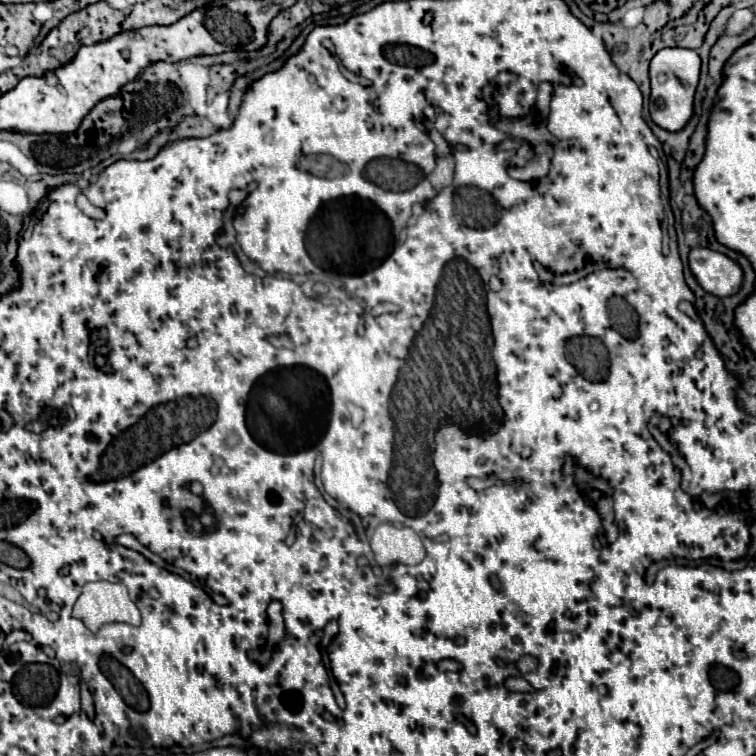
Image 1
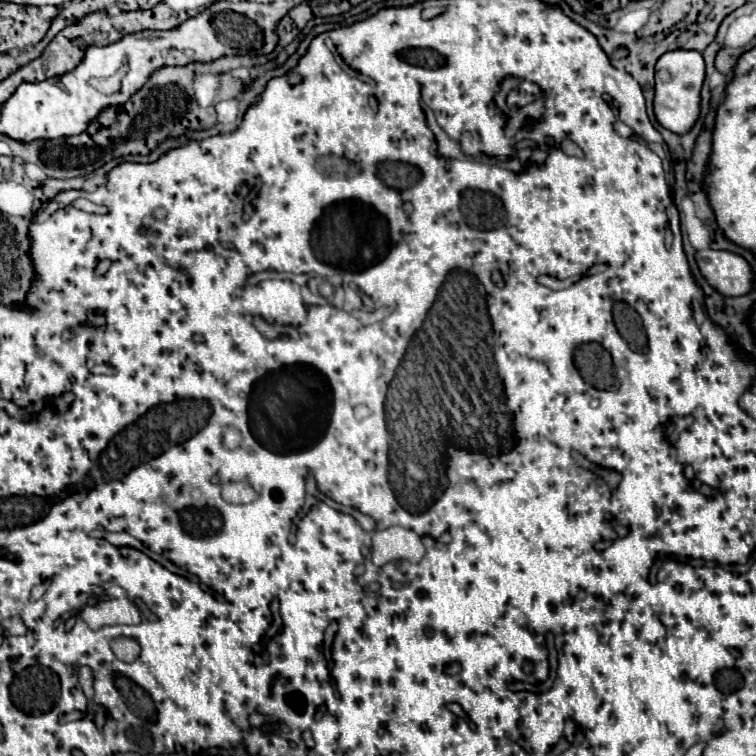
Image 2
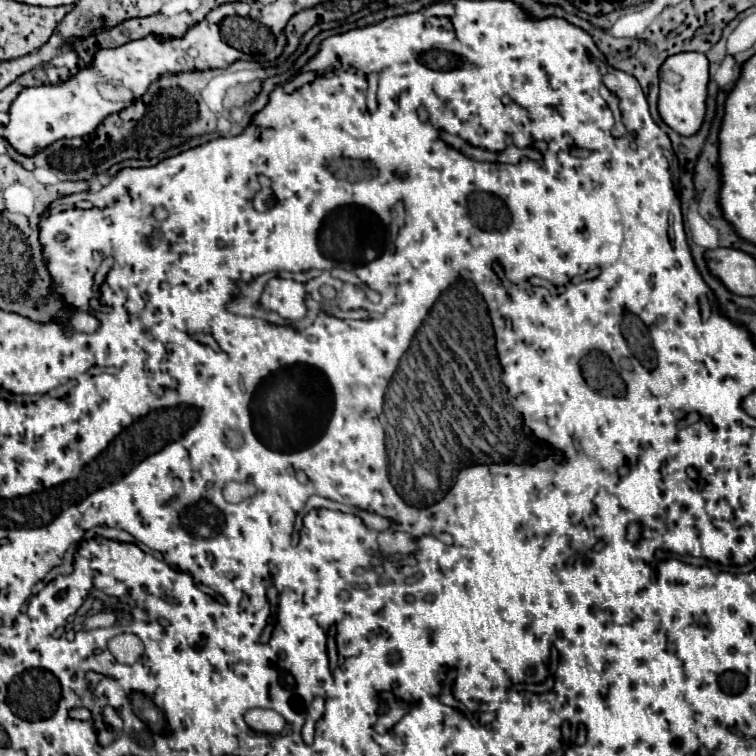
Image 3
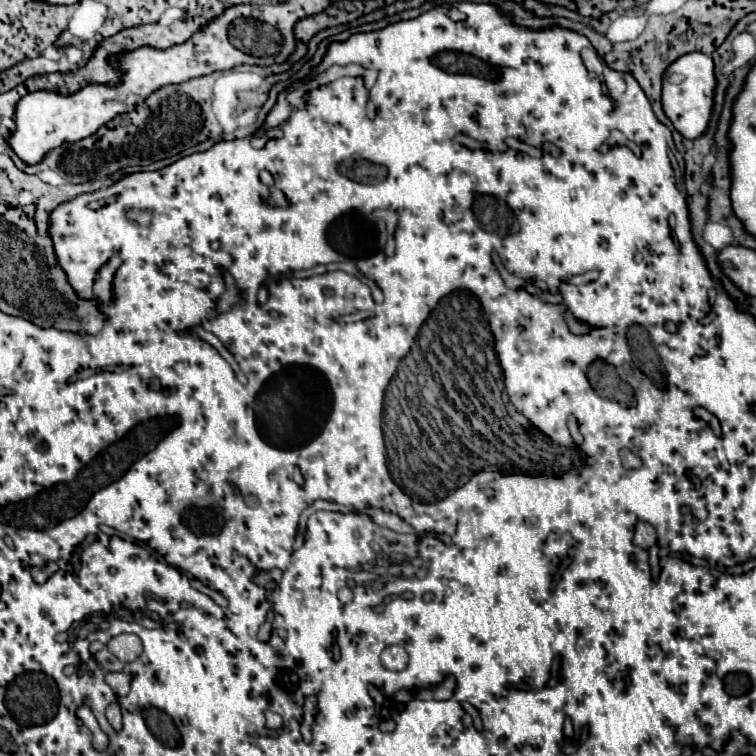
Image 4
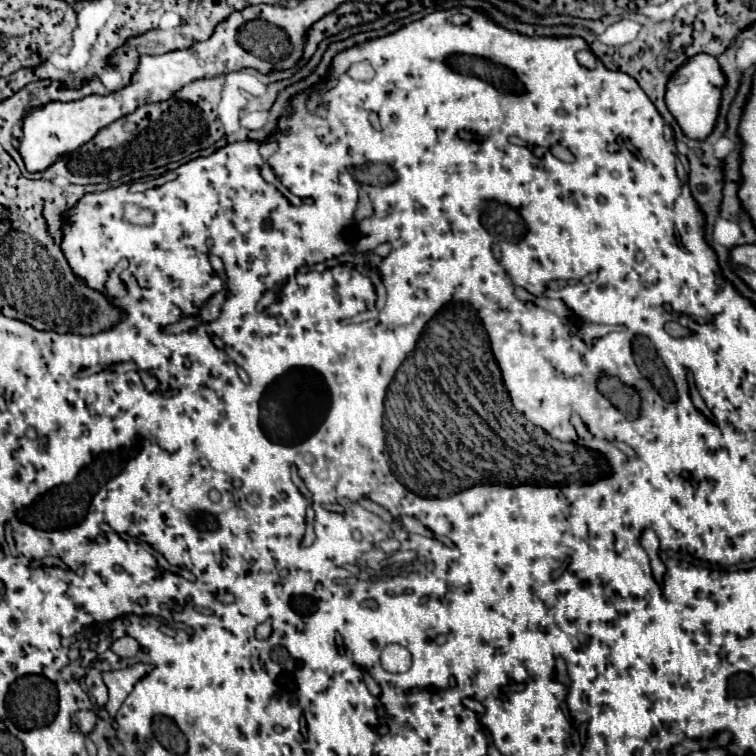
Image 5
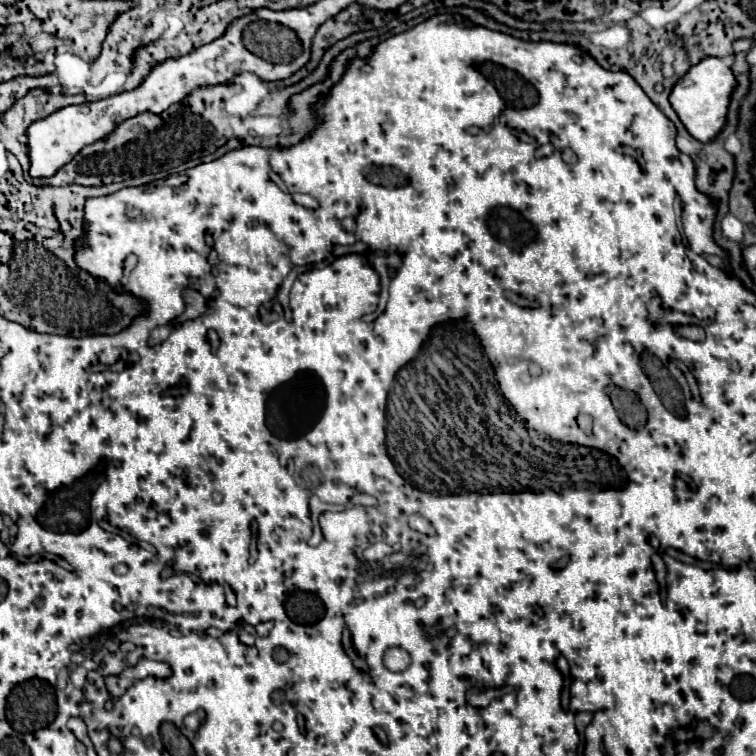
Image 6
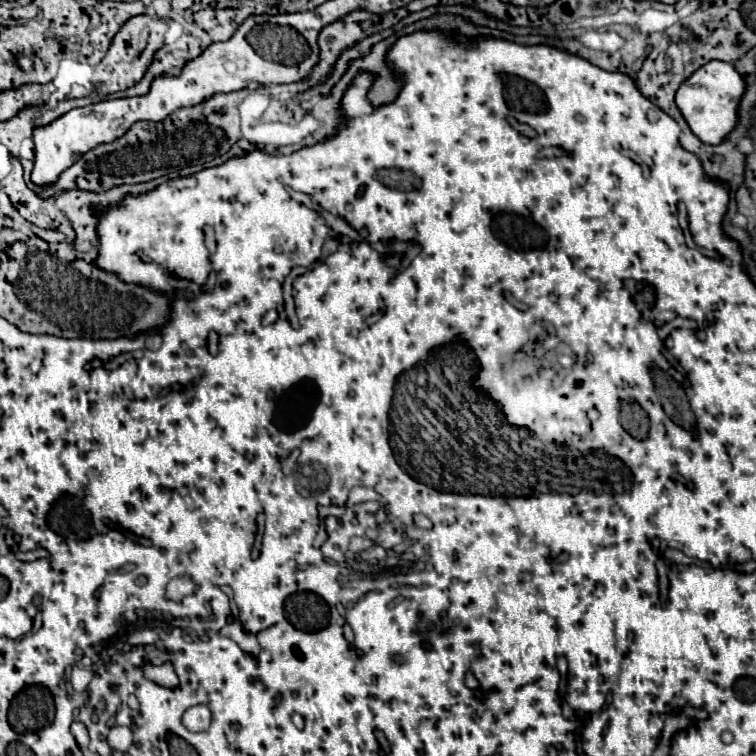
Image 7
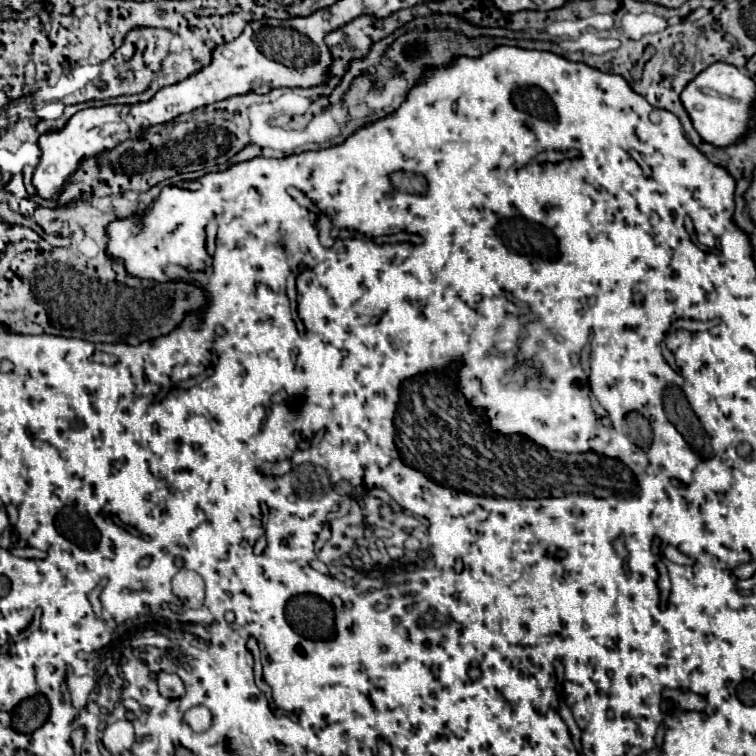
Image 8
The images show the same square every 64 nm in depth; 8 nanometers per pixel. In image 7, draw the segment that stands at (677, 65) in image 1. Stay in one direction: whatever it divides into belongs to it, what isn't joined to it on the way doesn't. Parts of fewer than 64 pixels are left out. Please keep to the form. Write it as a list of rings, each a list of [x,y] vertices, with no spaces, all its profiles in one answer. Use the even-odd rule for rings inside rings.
[[[712,60],[698,68],[676,92],[676,104],[684,114],[686,122],[690,124],[692,132],[704,144],[722,144],[724,138],[736,128],[738,124],[738,106],[746,92],[744,76],[728,62]]]

